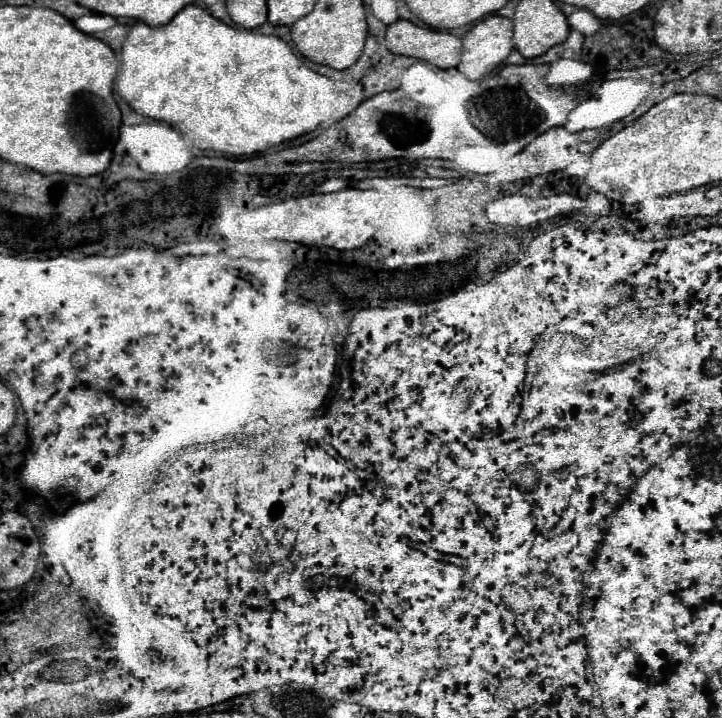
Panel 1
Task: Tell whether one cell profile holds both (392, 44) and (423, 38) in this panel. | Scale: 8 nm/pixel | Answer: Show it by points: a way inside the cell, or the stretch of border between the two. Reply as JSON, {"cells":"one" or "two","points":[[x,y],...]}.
{"cells":"one","points":[[408,38]]}

